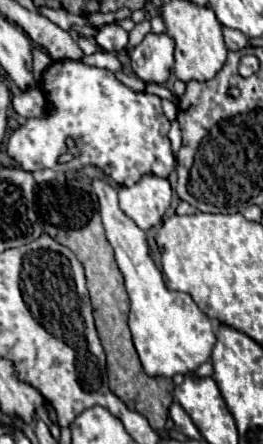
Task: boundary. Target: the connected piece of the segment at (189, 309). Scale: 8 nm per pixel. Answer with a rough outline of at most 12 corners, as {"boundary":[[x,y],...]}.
{"boundary":[[93,180],[149,376],[195,372],[213,322],[165,286],[147,234]]}

